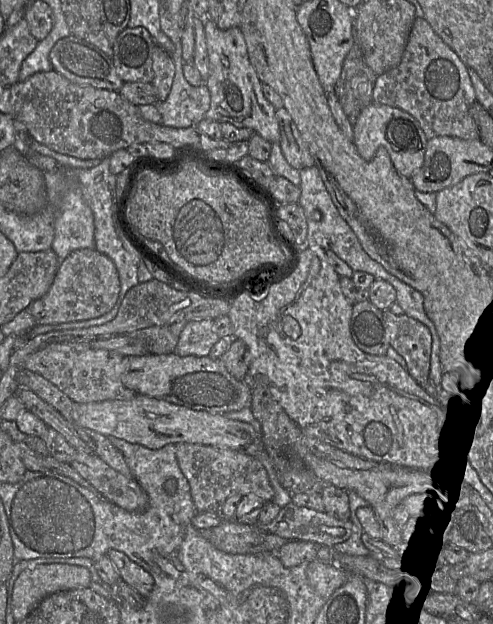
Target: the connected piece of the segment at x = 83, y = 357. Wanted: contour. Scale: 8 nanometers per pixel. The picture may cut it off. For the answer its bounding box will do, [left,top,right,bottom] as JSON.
[24,342,137,403]

